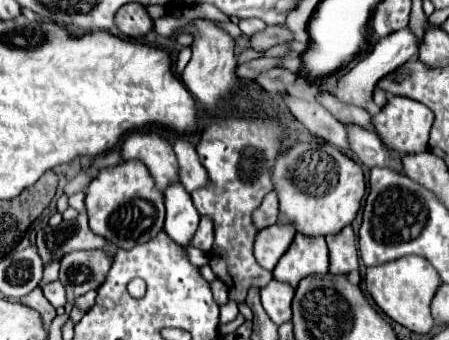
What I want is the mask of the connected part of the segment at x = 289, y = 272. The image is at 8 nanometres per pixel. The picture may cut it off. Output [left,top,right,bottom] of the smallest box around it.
[274,234,328,288]

